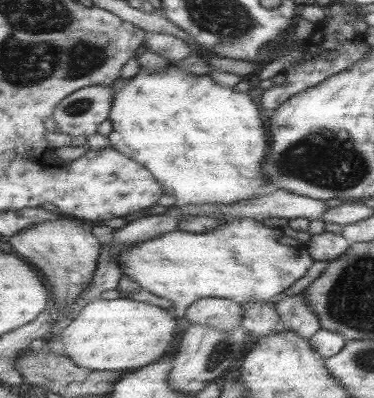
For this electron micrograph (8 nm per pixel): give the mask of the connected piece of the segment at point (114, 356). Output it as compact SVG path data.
M121 296L110 301L97 298L92 303L86 303L78 315L62 331L58 331L47 348L74 361L78 367L94 372L134 370L164 355L176 332L175 327L176 321L169 310Z

